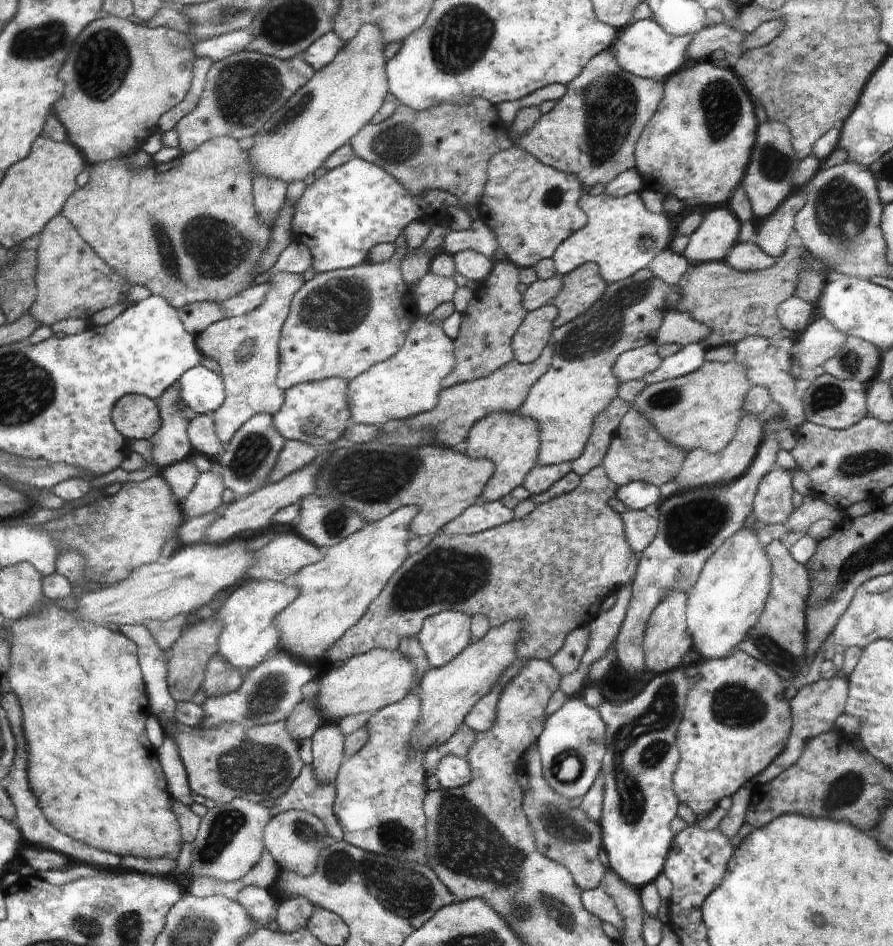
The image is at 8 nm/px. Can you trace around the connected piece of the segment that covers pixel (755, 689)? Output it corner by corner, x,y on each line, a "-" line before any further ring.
738,648
723,659
702,660
700,661
700,674
695,677
691,692
685,701
685,710
679,728
677,746
681,759
673,774
672,784
675,795
681,802
685,802
694,814
709,814
718,805
722,805
723,801
727,797
731,797
743,784
750,781
753,776
760,774
784,750
790,736
790,706
788,706
788,700
784,694
784,684
778,678
778,673
775,670

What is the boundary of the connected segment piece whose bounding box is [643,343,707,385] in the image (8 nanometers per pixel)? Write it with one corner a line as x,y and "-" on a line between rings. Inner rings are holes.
700,343
684,345
676,354
664,357
661,365
643,380
646,384
675,379
698,370
706,362
706,347

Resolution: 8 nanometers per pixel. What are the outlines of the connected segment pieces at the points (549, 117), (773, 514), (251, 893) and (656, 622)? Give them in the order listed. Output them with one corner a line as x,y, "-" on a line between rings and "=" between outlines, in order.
610,48
599,52
588,62
583,71
566,85
566,94
557,100
554,108
540,115
535,126
526,131
525,135
512,133
512,127
508,128
508,132
516,146
522,146
545,165
576,175
584,181
586,187
591,188
600,182
607,185
624,171
635,168
635,146
642,129
648,124
662,100
663,84
661,81
629,73
621,67
615,52
=
784,467
776,468
762,477
753,500
753,512
756,521
762,521
765,525
775,525
787,519
787,516
795,509
792,505
794,485
791,483
792,473
=
248,886
240,891
239,901
248,909
249,915
258,926
266,927
277,913
276,900
269,890
259,886
=
670,589
651,612
643,636
645,668
660,674
681,666
682,656
692,648
692,636
687,628
686,612
689,596
682,589

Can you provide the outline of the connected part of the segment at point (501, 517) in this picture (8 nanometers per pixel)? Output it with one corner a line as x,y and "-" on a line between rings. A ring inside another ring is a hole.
499,500
479,501
444,526
443,533
448,536
478,535
479,532
499,527
514,518
514,512
506,508

